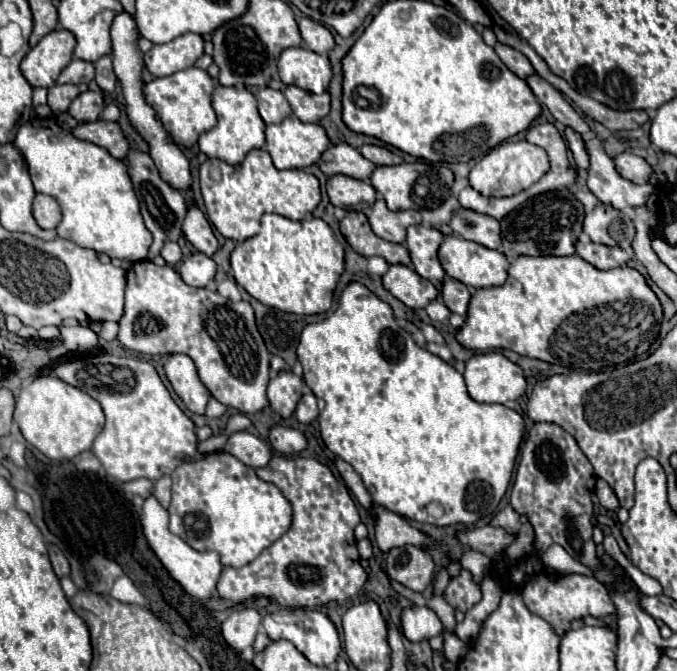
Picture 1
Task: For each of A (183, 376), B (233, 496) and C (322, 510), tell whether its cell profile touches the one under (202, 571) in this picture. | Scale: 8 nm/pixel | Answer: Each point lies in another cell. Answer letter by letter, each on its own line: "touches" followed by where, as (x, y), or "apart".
A: apart
B: touches (190, 545)
C: touches (218, 579)

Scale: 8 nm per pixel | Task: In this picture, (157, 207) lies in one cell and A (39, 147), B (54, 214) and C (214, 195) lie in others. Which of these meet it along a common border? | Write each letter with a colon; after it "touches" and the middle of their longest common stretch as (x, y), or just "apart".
A: touches (139, 208)
B: apart
C: apart

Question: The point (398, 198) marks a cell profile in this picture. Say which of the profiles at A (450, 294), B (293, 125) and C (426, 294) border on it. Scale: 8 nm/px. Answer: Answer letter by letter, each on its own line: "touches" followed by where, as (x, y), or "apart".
A: apart
B: apart
C: apart

